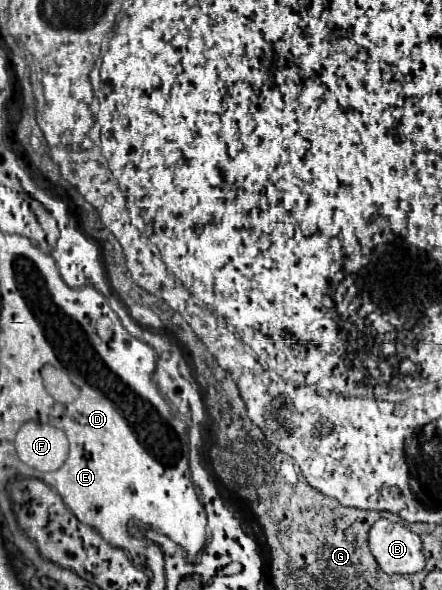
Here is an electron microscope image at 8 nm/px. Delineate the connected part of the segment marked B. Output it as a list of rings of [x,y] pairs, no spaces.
[[[378,520],[370,528],[370,552],[386,574],[416,574],[426,566],[422,540],[402,524]]]

